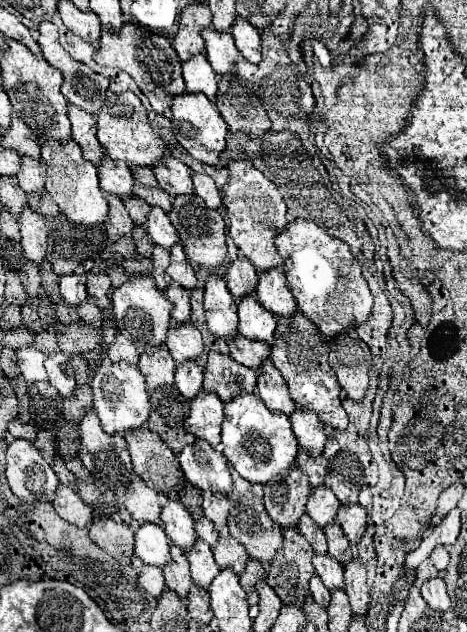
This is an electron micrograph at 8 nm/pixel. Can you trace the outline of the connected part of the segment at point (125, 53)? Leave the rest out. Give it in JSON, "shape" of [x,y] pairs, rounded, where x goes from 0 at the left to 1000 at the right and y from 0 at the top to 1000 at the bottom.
{"shape":[[[270,36],[261,40],[257,52],[218,49],[210,74],[214,78],[206,78],[201,84],[201,97],[210,103],[240,103],[274,116],[291,128],[300,144],[317,153],[334,179],[360,179],[368,153],[394,147],[398,138],[385,112],[385,93],[355,55],[325,52],[325,46],[300,46],[300,40],[291,36]]]}

